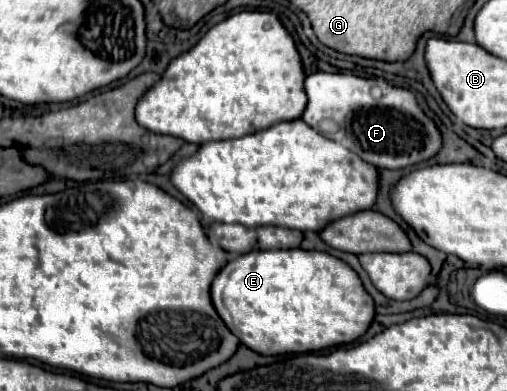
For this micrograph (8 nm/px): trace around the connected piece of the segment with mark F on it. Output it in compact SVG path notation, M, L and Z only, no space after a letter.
M313 73L305 77L305 93L307 105L301 119L313 127L317 133L325 135L331 141L341 143L345 149L359 155L363 161L385 167L385 169L401 169L407 165L421 163L433 157L441 149L441 133L435 123L419 109L417 99L411 91L389 85L385 79L361 79L351 73Z

